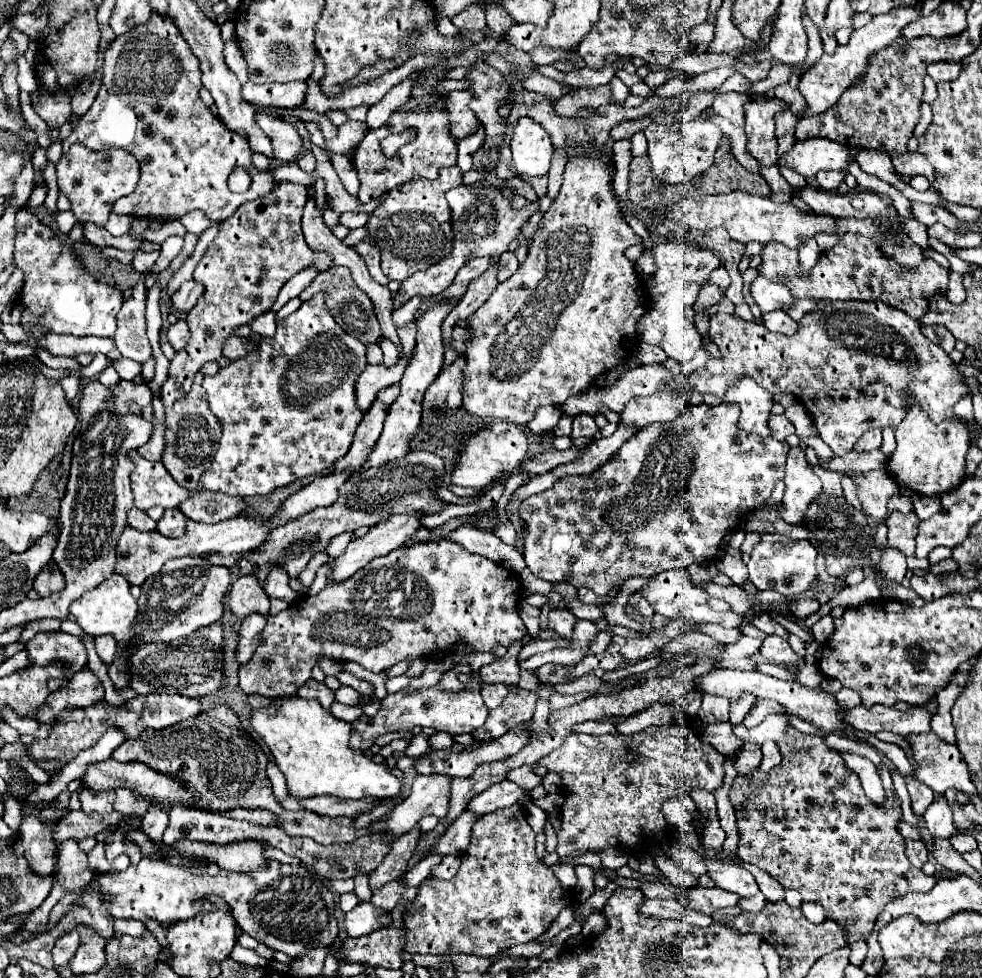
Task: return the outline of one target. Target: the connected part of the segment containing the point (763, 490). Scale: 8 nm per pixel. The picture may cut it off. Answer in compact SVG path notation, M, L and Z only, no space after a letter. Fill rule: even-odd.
M698 404L696 426L678 426L676 422L646 426L626 440L614 458L592 476L564 476L550 490L524 500L520 516L526 522L522 536L526 566L542 580L568 582L604 598L616 596L626 578L648 578L662 570L712 562L724 544L724 536L740 522L740 512L760 508L770 498L774 482L784 478L788 444L742 432L736 426L738 414L736 404Z

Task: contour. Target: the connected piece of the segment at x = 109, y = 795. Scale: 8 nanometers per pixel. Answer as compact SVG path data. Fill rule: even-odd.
M88 788L80 790L80 802L84 812L110 814L114 810L114 792L88 792Z

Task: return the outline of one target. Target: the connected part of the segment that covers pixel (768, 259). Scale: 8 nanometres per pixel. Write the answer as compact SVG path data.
M844 234L844 238L830 250L822 252L816 266L802 276L798 250L788 250L784 244L766 244L760 252L762 264L758 272L768 280L780 282L782 278L790 282L790 292L794 298L812 300L882 300L892 308L898 308L918 320L926 308L928 298L934 292L946 292L948 270L934 260L924 260L918 268L900 268L896 262L886 260L874 244L872 238L860 234Z

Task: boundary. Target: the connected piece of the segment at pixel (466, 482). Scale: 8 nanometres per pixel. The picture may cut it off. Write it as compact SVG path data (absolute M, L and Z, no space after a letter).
M492 422L490 428L470 436L460 456L460 464L452 474L452 482L458 486L472 486L472 488L488 488L494 482L504 484L508 476L516 474L522 468L526 452L528 452L528 440L526 432L520 426L512 422Z

